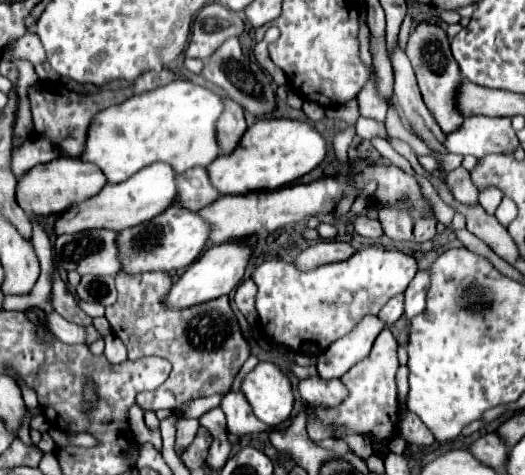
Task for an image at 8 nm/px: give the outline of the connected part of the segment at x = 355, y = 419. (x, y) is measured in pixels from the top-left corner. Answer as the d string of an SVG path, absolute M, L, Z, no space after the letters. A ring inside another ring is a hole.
M384 328L372 346L372 352L342 376L342 382L348 388L348 396L344 398L344 402L334 408L310 406L312 418L308 420L308 436L312 442L332 438L334 426L346 428L350 434L360 434L370 442L380 444L390 444L396 438L400 430L400 404L396 394L396 370L398 370L396 350L398 350L396 338L392 336L390 328Z

